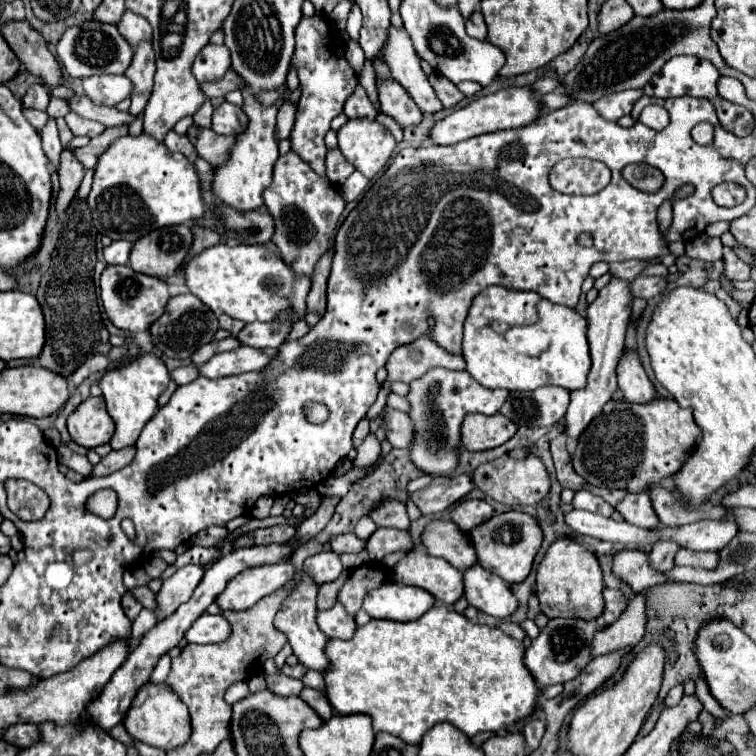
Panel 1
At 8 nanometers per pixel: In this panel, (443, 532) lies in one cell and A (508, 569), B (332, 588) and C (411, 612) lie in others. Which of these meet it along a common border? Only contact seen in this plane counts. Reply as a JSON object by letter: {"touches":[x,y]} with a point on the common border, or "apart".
{"A":{"touches":[473,547]},"B":"apart","C":"apart"}

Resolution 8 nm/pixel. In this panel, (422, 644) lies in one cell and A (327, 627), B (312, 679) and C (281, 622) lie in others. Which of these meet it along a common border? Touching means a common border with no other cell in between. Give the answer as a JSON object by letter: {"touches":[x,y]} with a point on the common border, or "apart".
{"A":{"touches":[344,638]},"B":{"touches":[323,681]},"C":{"touches":[325,655]}}

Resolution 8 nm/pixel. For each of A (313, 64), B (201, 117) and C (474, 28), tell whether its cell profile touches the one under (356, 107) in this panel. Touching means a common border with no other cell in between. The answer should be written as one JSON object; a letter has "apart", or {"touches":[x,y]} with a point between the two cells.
{"A":{"touches":[347,97]},"B":"apart","C":"apart"}

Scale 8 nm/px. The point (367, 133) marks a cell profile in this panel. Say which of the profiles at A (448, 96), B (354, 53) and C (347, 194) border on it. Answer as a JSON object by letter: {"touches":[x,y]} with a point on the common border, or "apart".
{"A":"apart","B":"apart","C":{"touches":[363,174]}}

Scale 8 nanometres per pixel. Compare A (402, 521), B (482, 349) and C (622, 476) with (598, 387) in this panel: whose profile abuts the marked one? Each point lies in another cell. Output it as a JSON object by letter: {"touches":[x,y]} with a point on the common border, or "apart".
{"A":"apart","B":{"touches":[589,356]},"C":{"touches":[593,417]}}

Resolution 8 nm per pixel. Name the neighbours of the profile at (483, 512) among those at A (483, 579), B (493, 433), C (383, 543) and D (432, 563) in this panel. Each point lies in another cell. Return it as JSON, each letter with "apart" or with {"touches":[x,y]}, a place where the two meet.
{"A":"apart","B":"apart","C":"apart","D":"apart"}

